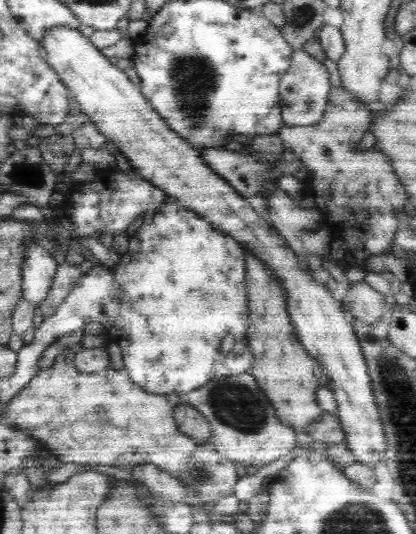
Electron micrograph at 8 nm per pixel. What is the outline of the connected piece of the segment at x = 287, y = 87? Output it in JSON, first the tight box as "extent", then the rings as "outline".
{"extent":[279,49,331,126],"outline":[[[304,49],[293,51],[292,63],[279,83],[280,105],[283,123],[286,126],[310,126],[324,117],[331,85],[328,70],[323,62]]]}

